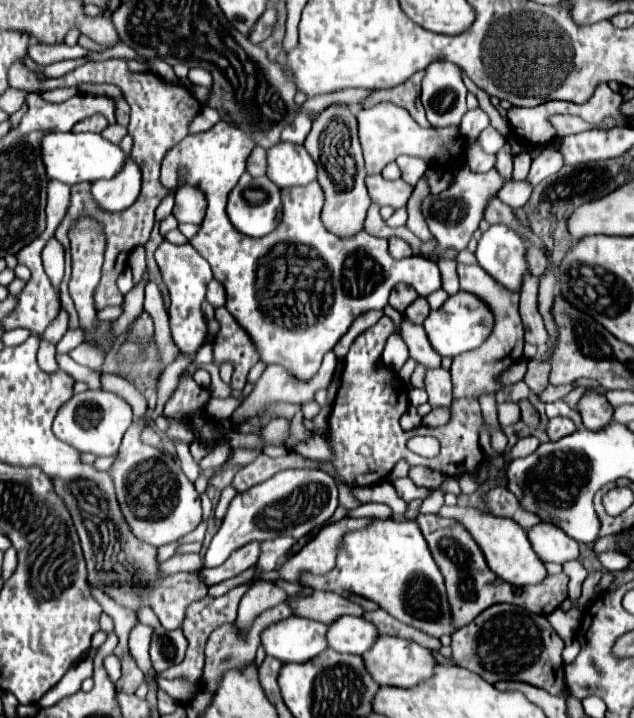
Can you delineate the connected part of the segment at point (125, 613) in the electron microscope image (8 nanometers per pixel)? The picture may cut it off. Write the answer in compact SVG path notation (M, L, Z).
M94 585L90 587L90 591L92 591L92 597L94 597L94 599L100 603L100 607L104 609L104 613L108 613L108 615L114 619L114 631L116 631L118 637L120 637L120 643L118 643L118 647L116 647L114 653L120 657L122 647L128 645L128 635L130 635L132 627L138 623L138 617L136 617L136 613L132 613L132 609L124 609L122 605L112 603L112 601L108 599L108 595L106 595L104 591L100 591L100 589L96 589Z

